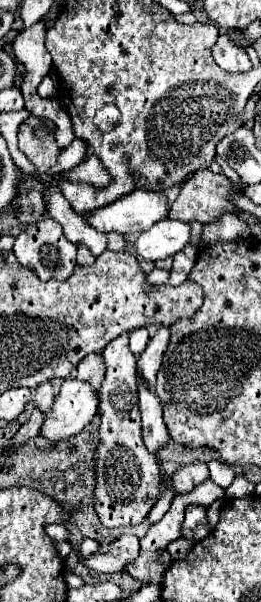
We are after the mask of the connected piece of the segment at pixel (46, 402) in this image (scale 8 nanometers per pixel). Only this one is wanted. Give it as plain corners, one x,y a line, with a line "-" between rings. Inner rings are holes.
47,381
47,383
41,383
39,387
37,387
37,391
35,391
35,395
33,395
33,399
29,401
35,409
41,409
43,413
45,413
45,409
49,409
49,405
53,403
53,389
51,389
51,383

